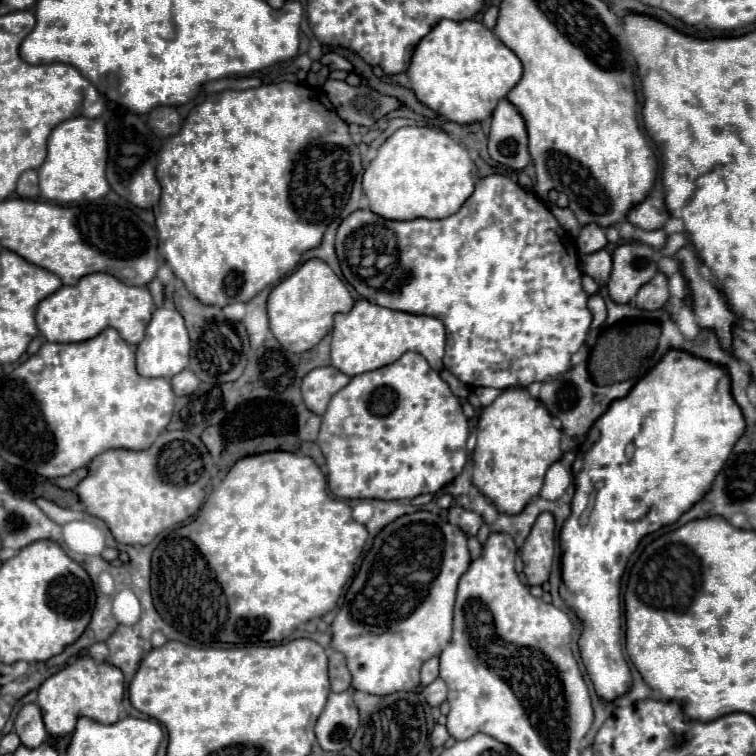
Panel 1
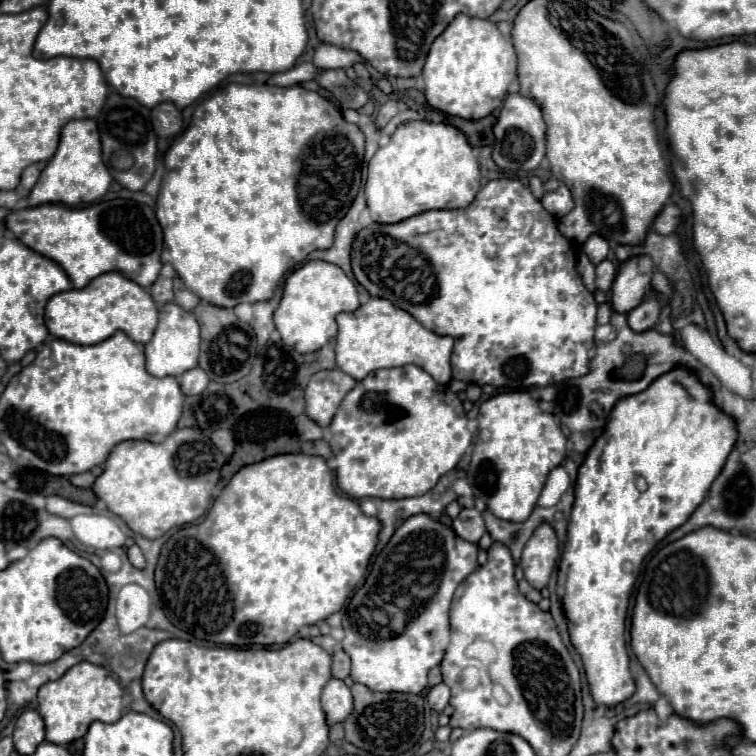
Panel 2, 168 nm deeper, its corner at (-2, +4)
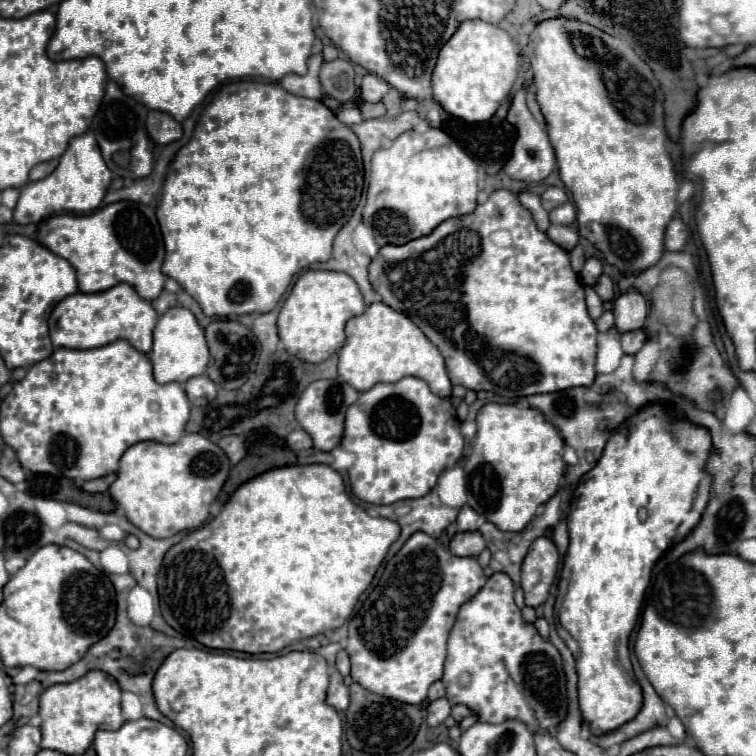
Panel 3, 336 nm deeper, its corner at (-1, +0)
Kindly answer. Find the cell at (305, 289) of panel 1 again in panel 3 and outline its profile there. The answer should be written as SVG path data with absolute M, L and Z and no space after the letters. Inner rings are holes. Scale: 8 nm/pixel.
M307 270L297 278L291 296L287 296L285 304L281 306L277 320L279 338L289 354L303 362L319 364L345 344L347 320L365 312L365 308L361 290L349 274Z

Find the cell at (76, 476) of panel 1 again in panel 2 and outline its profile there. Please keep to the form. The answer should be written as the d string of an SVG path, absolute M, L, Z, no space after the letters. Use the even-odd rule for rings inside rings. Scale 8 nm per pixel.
M98 466L98 468L92 468L92 470L88 470L88 472L82 472L82 474L74 474L74 476L70 476L70 482L74 484L74 486L82 486L82 488L88 488L88 486L92 486L92 482L96 480L96 476L102 472L102 468Z

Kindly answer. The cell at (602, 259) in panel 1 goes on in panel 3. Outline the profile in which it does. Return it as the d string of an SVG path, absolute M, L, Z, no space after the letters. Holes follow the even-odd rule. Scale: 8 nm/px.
M601 276L599 278L599 282L595 284L595 292L599 294L599 298L603 300L603 302L609 302L609 300L613 300L615 298L615 286L613 286L613 280L609 278L609 276Z

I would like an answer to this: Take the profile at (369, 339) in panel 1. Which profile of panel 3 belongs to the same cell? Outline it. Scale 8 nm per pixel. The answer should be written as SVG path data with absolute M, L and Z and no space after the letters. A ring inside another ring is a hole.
M373 302L361 316L355 316L345 326L347 342L339 350L339 376L357 392L365 392L379 382L397 382L405 376L421 378L429 384L431 392L449 398L451 382L445 368L445 358L431 344L431 340L401 312L383 302Z

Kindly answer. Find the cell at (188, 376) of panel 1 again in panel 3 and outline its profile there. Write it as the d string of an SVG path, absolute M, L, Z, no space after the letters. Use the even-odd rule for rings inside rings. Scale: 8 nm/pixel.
M195 376L193 380L187 380L185 392L195 406L207 406L217 396L217 384L209 380L209 376Z

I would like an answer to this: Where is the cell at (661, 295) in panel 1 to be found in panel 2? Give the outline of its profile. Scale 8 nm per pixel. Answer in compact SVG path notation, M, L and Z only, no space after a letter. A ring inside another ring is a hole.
M652 290L644 296L642 304L634 308L634 312L628 312L628 324L634 332L644 332L656 324L658 316L660 316L660 302L658 294Z

